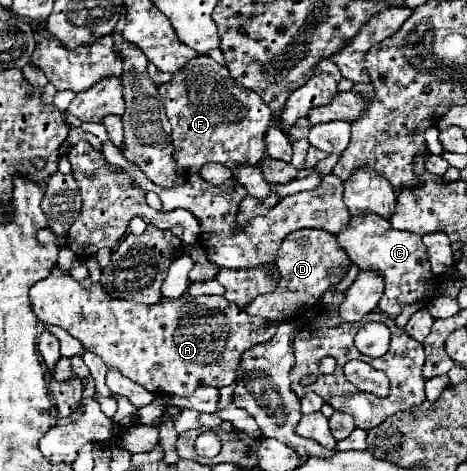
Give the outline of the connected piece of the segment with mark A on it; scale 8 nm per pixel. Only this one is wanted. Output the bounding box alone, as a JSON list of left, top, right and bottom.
[30,266,278,396]

